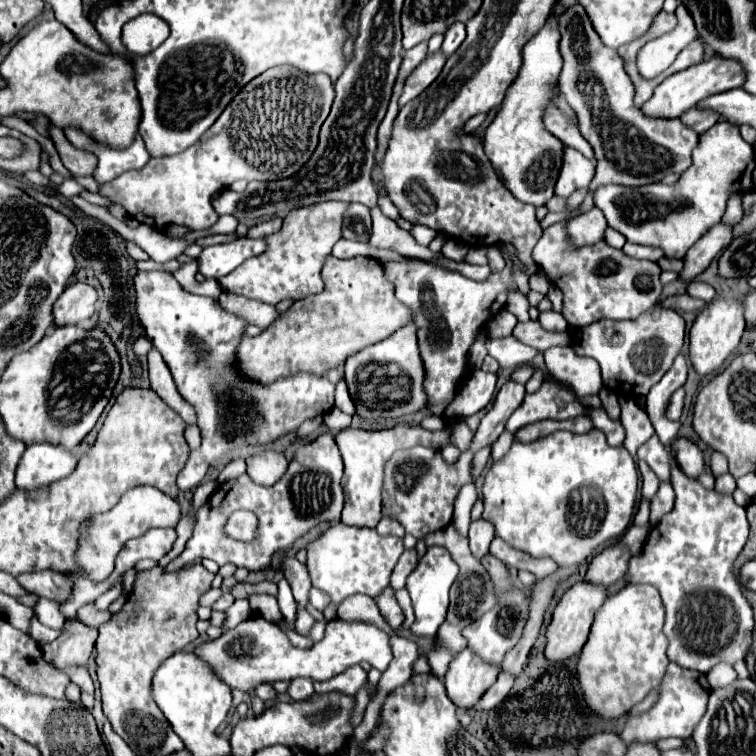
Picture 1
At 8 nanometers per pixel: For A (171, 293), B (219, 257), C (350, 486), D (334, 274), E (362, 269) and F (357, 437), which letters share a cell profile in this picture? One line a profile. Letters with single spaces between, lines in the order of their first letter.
A
B
C F
D E

